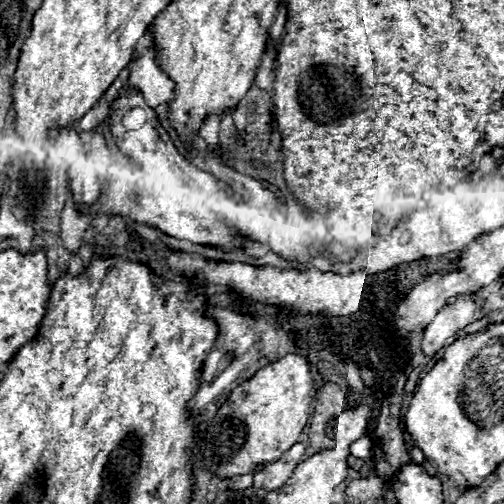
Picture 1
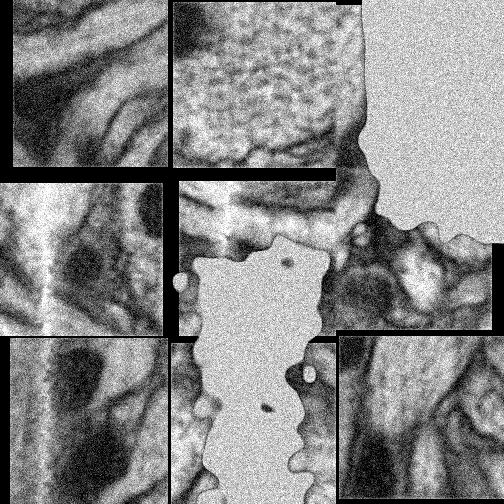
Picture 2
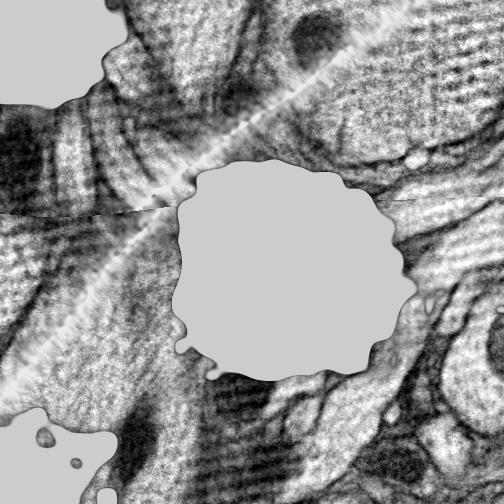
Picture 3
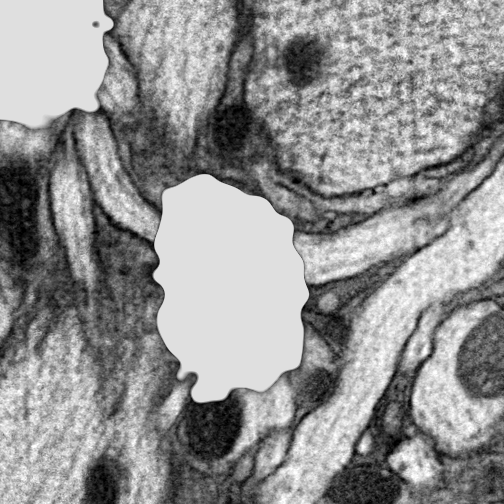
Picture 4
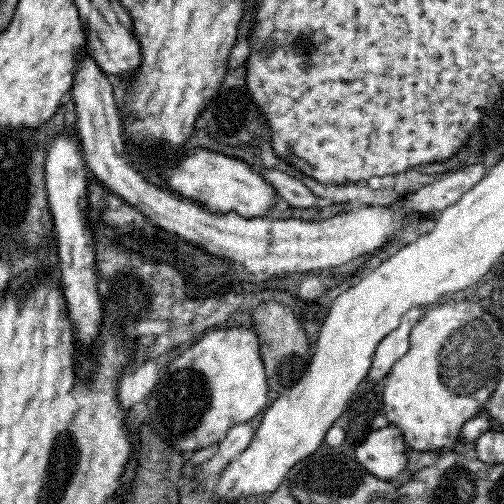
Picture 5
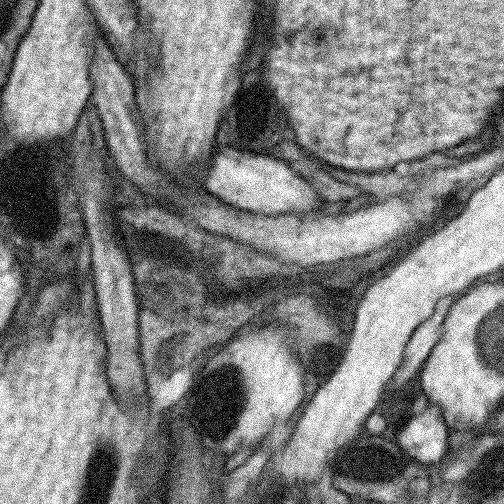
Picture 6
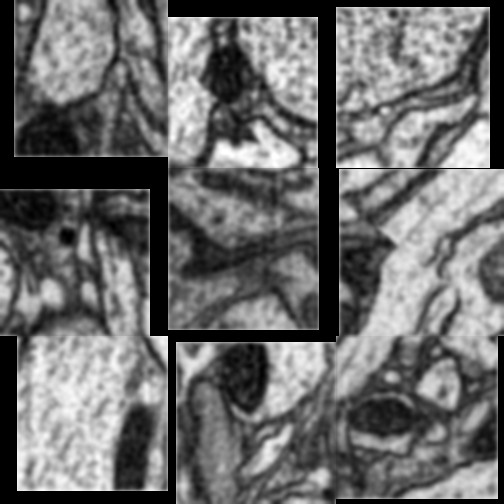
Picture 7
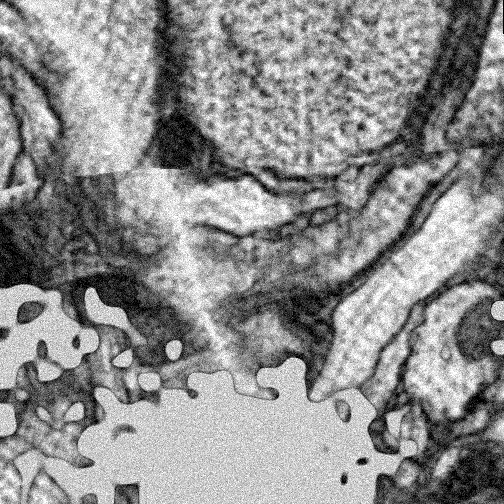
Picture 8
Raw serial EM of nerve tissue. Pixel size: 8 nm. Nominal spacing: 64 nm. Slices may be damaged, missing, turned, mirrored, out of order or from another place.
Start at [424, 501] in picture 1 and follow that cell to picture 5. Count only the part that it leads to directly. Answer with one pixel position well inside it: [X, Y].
[383, 453]

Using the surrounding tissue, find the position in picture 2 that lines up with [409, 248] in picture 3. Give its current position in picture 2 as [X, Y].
[69, 77]

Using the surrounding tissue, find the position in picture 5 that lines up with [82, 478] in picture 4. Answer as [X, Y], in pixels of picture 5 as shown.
[49, 440]

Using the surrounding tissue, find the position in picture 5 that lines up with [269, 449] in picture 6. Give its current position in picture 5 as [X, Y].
[227, 455]

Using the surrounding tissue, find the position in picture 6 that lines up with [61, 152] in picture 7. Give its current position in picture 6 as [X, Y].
[30, 196]

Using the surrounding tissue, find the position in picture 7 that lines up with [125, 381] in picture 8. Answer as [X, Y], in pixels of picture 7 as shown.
[141, 324]

